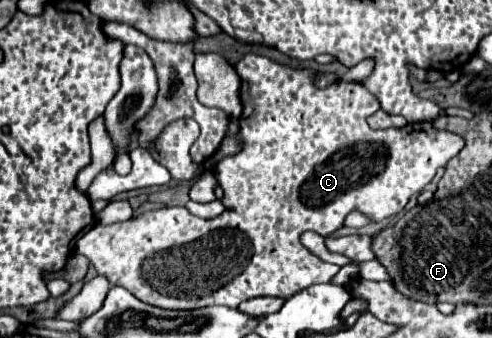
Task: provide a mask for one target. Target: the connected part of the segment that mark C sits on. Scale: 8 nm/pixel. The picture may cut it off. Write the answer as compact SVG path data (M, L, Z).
M245 54L239 58L239 62L235 64L235 70L241 78L241 102L243 102L243 114L241 114L241 126L239 126L239 140L241 140L241 152L233 154L233 156L225 156L223 160L217 162L217 168L213 168L213 174L217 178L217 182L223 188L223 198L225 200L225 212L213 220L203 220L193 216L187 208L182 206L163 206L157 210L149 210L143 212L137 218L131 218L127 222L117 222L111 226L103 226L97 224L93 226L83 238L77 240L75 252L87 256L91 260L91 264L95 266L97 274L105 276L113 286L123 286L127 288L133 296L137 296L141 302L147 302L151 306L159 306L159 308L171 308L171 310L195 310L195 308L205 308L205 306L229 306L229 308L237 308L243 300L249 298L257 298L257 296L279 296L279 298L289 298L297 292L301 292L307 286L313 284L321 284L321 282L331 282L331 278L339 272L339 266L335 264L327 264L321 258L317 258L315 254L311 254L301 242L299 236L305 230L313 230L319 232L321 236L329 236L331 232L335 232L337 228L343 226L343 220L349 212L359 210L363 214L367 214L371 218L371 222L381 222L389 216L399 214L411 196L419 194L435 176L435 172L439 168L443 168L453 156L457 156L463 146L465 140L449 130L437 130L431 122L421 122L421 124L407 124L401 130L399 128L385 128L385 130L373 130L367 126L365 118L373 112L377 112L381 106L375 100L375 96L361 88L363 84L359 82L345 82L341 78L333 80L327 88L318 89L313 82L317 80L317 74L321 74L319 70L313 68L291 68L285 64L279 64L267 56L257 56L257 54Z

